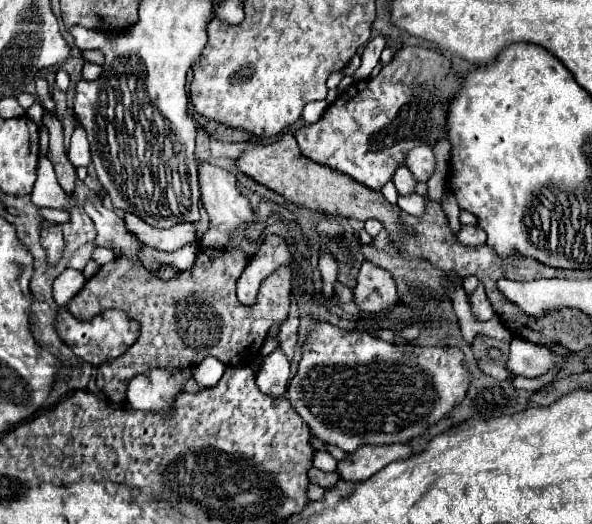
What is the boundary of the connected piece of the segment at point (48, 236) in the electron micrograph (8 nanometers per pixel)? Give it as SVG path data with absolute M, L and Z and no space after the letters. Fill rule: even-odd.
M47 227L41 231L41 247L47 253L47 261L51 265L59 263L63 257L63 247L65 247L65 239L63 232L59 227Z

